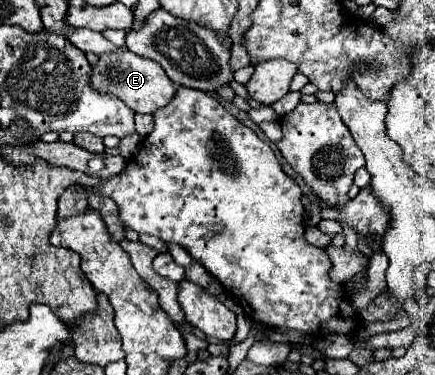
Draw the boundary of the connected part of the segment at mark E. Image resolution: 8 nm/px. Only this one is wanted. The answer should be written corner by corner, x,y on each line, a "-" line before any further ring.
128,49
98,55
98,63
92,65
92,69
90,69
90,85
98,93
118,97
134,113
154,113
154,111
158,111
160,107
170,103
170,99
174,97
174,93
180,87
180,85
174,85
166,77
164,69
156,61
150,61
142,55
128,51

